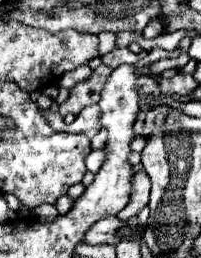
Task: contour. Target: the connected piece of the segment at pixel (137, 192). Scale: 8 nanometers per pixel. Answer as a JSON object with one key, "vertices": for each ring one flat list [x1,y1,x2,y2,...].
{"vertices":[[137,171,133,175,133,179,131,179,131,197,129,197,129,203,127,203,127,207,123,207,119,211,117,217,121,221,127,221,133,215,137,215,147,203,149,203,149,177,145,175,145,171]]}

